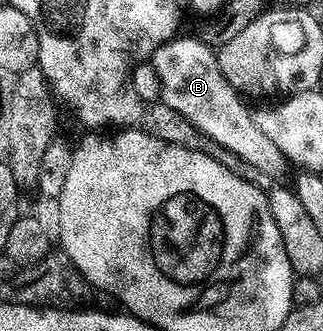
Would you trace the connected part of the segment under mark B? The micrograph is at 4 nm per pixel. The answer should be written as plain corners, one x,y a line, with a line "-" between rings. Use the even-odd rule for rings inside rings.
202,39
199,40
166,40
150,53
149,63
160,80
158,99
183,115
201,135
237,154
249,165
278,177
279,163
284,163
285,157
259,129
259,120
251,117
250,110
243,105
244,97
226,80
216,53

